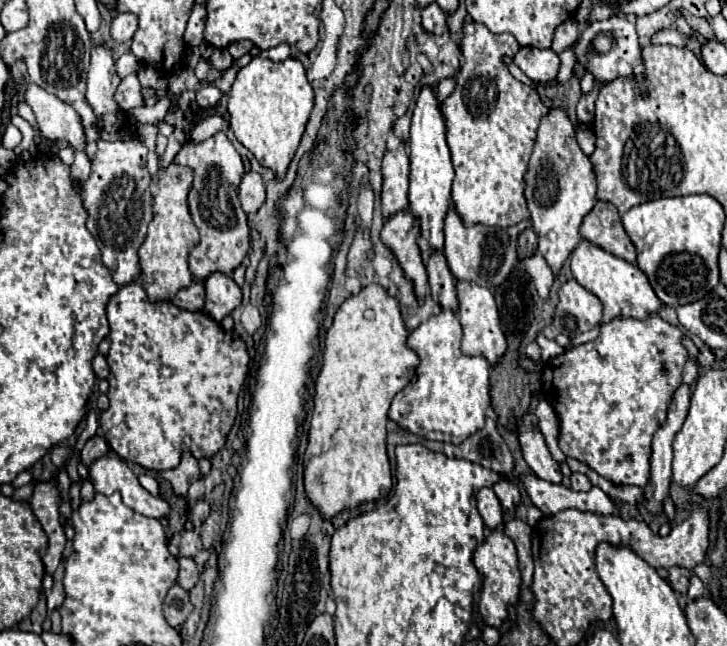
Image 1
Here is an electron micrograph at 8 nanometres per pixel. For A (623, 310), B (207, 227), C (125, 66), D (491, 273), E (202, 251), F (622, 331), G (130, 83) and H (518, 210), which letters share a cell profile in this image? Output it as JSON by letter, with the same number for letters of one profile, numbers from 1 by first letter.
{"A":1,"B":2,"C":3,"D":4,"E":2,"F":5,"G":6,"H":7}

